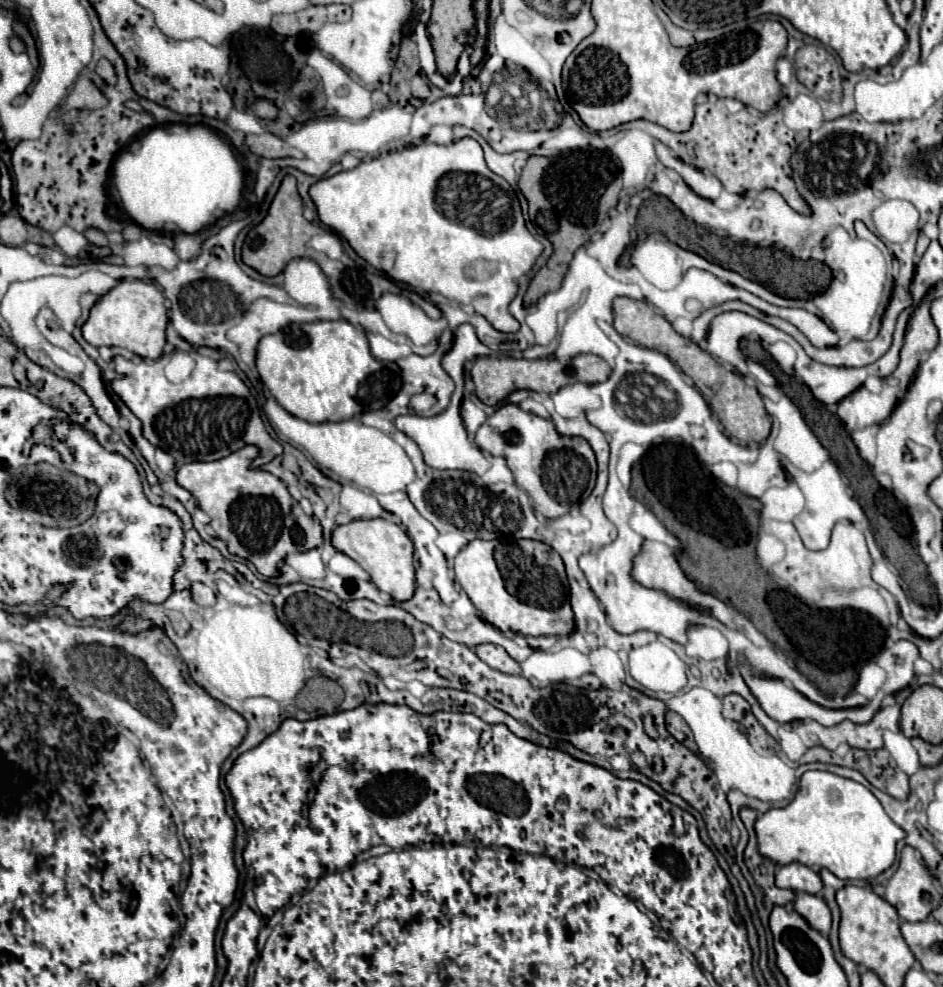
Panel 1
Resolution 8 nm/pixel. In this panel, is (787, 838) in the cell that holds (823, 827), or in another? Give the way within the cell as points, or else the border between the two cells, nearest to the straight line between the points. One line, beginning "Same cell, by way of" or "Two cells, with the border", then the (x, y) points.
Same cell, by way of (805, 829)

